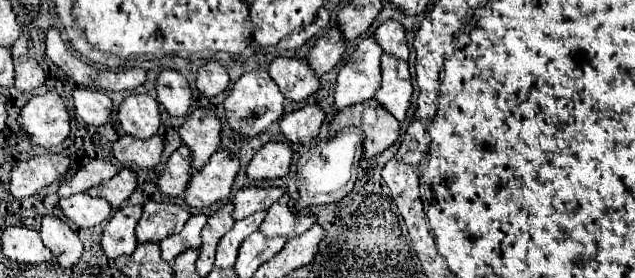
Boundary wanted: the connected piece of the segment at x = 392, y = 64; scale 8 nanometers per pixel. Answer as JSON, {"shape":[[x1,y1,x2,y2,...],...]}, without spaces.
{"shape":[[382,55,382,85,376,91,376,97,398,121,406,119,412,99,412,83,408,63,396,55]]}

